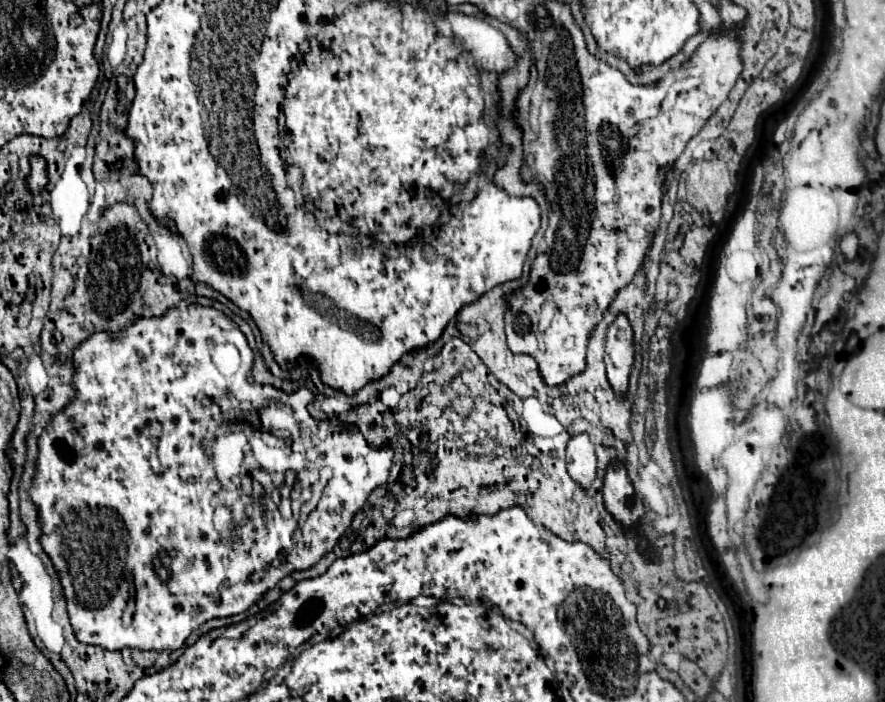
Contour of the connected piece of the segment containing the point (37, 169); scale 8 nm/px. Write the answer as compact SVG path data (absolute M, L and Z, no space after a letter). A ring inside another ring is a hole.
M34 157L32 159L32 173L28 177L28 189L32 193L38 193L44 189L44 185L48 183L48 177L46 177L46 165L44 165L44 159L42 157Z

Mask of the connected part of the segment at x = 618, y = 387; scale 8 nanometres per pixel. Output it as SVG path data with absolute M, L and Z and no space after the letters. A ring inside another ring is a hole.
M620 315L606 333L606 373L608 381L616 395L624 397L628 391L628 377L634 365L634 347L632 347L632 327L624 315Z

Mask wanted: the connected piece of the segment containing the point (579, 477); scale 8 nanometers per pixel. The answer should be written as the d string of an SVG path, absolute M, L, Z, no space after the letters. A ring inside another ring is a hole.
M578 435L570 439L568 449L566 449L566 465L568 465L570 477L584 491L588 491L596 479L596 455L594 455L594 445L590 443L588 435Z

